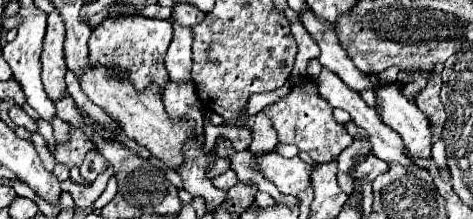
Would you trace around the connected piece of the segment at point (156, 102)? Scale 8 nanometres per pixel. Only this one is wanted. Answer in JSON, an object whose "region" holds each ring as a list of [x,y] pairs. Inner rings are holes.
{"region":[[[103,65],[91,67],[79,79],[79,83],[81,83],[81,89],[85,91],[85,95],[93,103],[97,103],[101,109],[105,109],[121,125],[121,129],[125,131],[127,137],[131,137],[139,145],[147,147],[153,157],[161,159],[171,169],[177,169],[183,163],[181,145],[193,135],[193,121],[183,119],[181,123],[173,123],[165,113],[161,93],[157,87],[149,87],[143,93],[137,93],[133,89],[133,85],[129,85],[129,81],[117,79],[117,77],[107,77],[107,71]]]}

